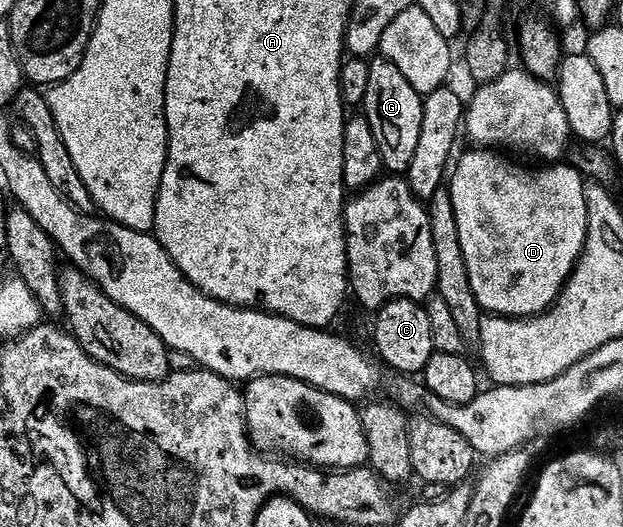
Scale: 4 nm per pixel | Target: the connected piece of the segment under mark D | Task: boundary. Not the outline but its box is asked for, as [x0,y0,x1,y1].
[449,150,588,319]

